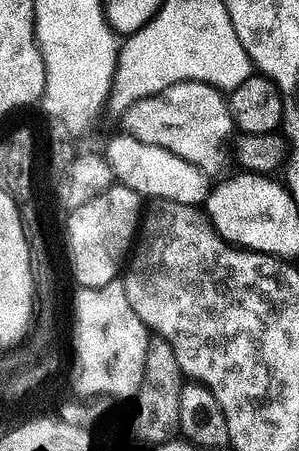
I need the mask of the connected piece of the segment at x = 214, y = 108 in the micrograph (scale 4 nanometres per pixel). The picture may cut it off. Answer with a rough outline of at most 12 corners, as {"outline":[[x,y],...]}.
{"outline":[[178,84],[126,111],[123,130],[216,177],[236,122],[225,92]]}

